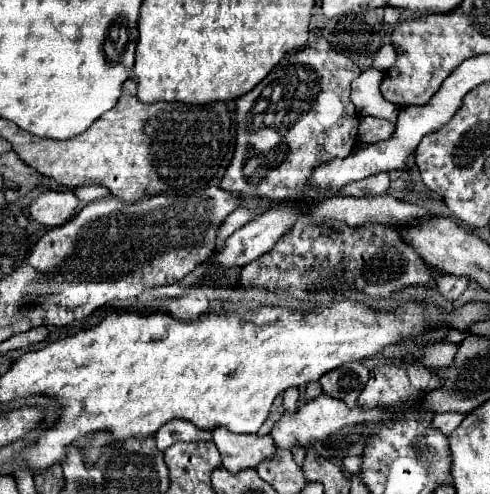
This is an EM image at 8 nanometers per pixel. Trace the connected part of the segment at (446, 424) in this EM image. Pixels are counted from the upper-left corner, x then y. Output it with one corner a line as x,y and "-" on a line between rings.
446,412
446,416
434,416
432,426
444,434
450,434
458,428
458,424
464,420
466,416
462,416
460,412

